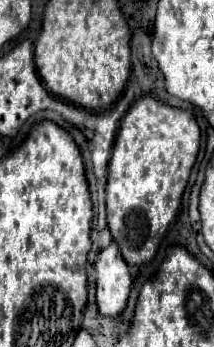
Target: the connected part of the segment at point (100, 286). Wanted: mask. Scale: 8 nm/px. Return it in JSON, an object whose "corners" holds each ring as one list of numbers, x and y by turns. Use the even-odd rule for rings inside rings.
{"corners":[[112,241,106,249,98,253,96,273,98,273,96,281,98,311,114,319,114,315,120,315,126,309,128,295,132,289,130,269,122,259,116,241]]}

